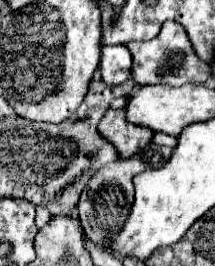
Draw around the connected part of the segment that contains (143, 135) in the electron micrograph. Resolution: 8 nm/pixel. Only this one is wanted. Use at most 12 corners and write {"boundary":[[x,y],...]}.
{"boundary":[[107,110],[97,130],[119,160],[147,148],[151,130],[131,126],[123,110]]}

